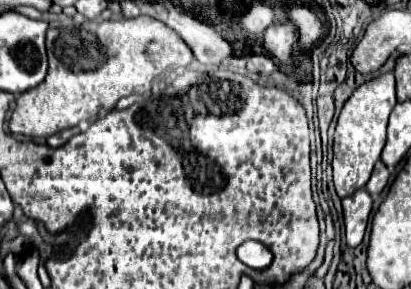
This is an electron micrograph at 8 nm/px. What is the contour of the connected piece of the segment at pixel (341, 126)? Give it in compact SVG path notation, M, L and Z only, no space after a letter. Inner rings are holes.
M383 73L379 77L369 79L361 87L353 91L353 95L345 101L341 115L335 127L335 143L333 143L332 176L335 181L337 195L349 197L357 189L363 189L371 177L373 165L381 157L381 149L387 141L387 119L391 109L395 107L395 77L393 73Z

